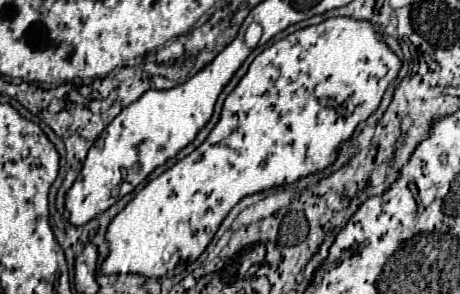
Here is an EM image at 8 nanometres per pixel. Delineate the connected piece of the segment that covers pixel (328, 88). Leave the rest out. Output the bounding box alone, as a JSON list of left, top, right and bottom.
[102,16,400,278]

